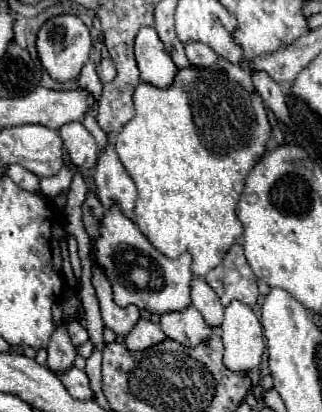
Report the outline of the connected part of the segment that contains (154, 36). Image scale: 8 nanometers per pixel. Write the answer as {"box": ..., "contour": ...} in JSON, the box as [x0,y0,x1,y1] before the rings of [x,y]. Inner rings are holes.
{"box":[134,27,178,89],"contour":[[[142,27],[138,31],[134,53],[142,73],[142,81],[152,83],[154,87],[160,87],[160,89],[166,89],[172,85],[178,73],[178,67],[174,65],[170,53],[166,51],[154,27]]]}

